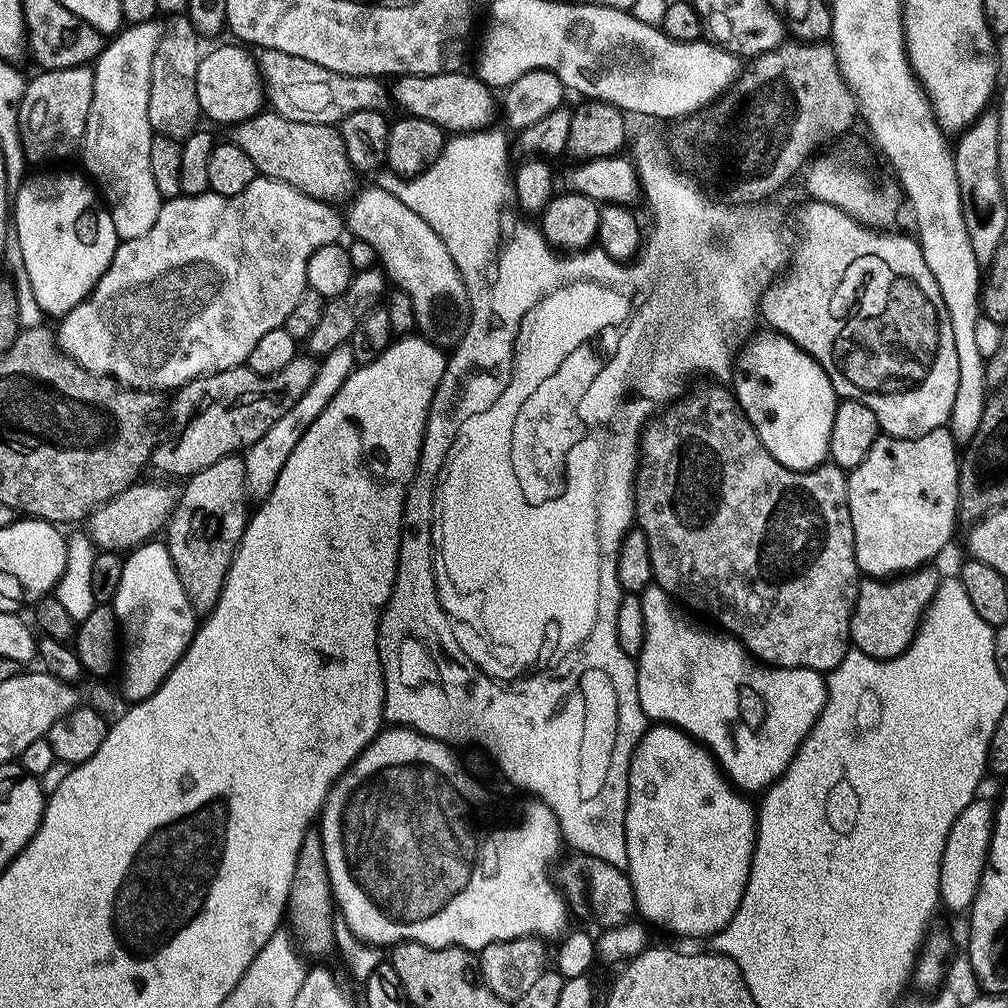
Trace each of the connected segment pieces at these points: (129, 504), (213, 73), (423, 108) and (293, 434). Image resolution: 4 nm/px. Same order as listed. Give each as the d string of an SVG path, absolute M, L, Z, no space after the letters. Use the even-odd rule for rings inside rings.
M144 483L131 484L129 488L95 508L91 516L87 517L86 533L97 549L124 554L165 531L172 511L176 509L177 489L167 488L164 484Z
M231 43L201 55L198 66L198 106L201 113L207 119L209 116L214 123L235 126L259 113L262 108L260 103L263 105L266 97L257 57L247 47Z
M467 71L439 72L433 76L401 76L391 86L391 95L396 95L398 103L409 116L426 118L443 128L445 133L479 132L493 123L492 115L497 115L498 104L492 101L493 89L477 79L467 76Z
M347 343L340 344L336 349L326 353L319 361L314 382L310 382L306 394L302 394L302 398L298 398L298 402L294 402L294 406L290 406L290 410L286 410L286 414L282 414L282 418L278 418L278 422L274 422L274 426L270 426L270 430L262 434L262 438L258 438L258 442L254 442L246 449L242 459L246 470L248 495L253 501L266 499L270 490L274 490L274 482L278 482L278 474L282 474L282 466L286 466L286 458L294 454L294 446L298 446L302 434L306 434L306 430L314 426L314 418L318 418L318 414L326 410L330 398L334 398L334 394L342 390L342 382L346 382L346 378L355 367L357 367L356 359Z

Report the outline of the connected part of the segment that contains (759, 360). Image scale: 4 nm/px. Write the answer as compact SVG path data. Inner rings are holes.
M757 331L735 357L734 395L746 418L754 426L762 446L766 446L766 450L770 450L770 454L774 454L774 458L778 458L782 466L795 472L808 472L829 459L830 426L834 426L838 397L832 389L830 378L826 378L822 366L818 366L811 354L802 351L781 332L763 331Z

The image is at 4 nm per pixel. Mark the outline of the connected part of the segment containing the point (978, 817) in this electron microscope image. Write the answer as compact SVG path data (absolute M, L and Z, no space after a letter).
M972 799L966 810L954 818L954 826L950 826L950 834L946 838L946 850L942 850L940 904L952 912L967 913L971 909L988 861L988 847L992 841L992 824L996 821L996 813L993 801L980 799Z

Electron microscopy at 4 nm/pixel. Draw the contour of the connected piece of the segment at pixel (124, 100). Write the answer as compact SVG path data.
M151 20L121 28L105 43L92 68L94 98L90 102L84 135L83 171L94 181L103 203L112 215L114 230L121 241L142 238L142 234L154 226L162 203L158 186L154 186L154 174L150 174L150 142L154 135L150 126L150 66L154 62L154 50L158 50L162 31L161 25L158 25L156 20Z

